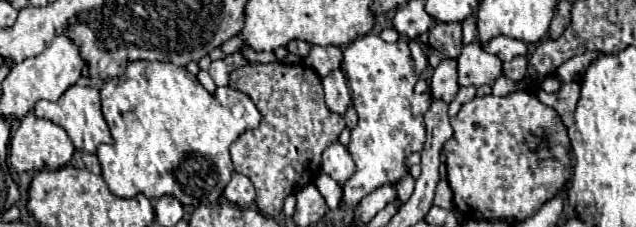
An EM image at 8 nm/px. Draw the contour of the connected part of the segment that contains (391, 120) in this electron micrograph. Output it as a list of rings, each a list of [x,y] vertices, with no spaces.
[[[365,34],[361,38],[357,38],[355,42],[351,42],[349,46],[343,48],[343,72],[349,80],[349,88],[351,88],[351,100],[353,106],[359,114],[359,122],[357,126],[351,130],[351,142],[347,146],[357,170],[355,174],[345,182],[343,188],[343,198],[341,198],[341,208],[343,210],[353,210],[361,198],[365,198],[367,194],[371,194],[373,190],[385,186],[385,184],[397,184],[403,176],[407,176],[407,166],[405,160],[413,154],[423,150],[425,144],[425,112],[431,106],[431,94],[423,92],[423,94],[415,94],[415,84],[419,80],[417,72],[415,72],[415,64],[407,46],[407,38],[399,38],[395,44],[389,44],[385,40],[381,40],[377,34]]]

